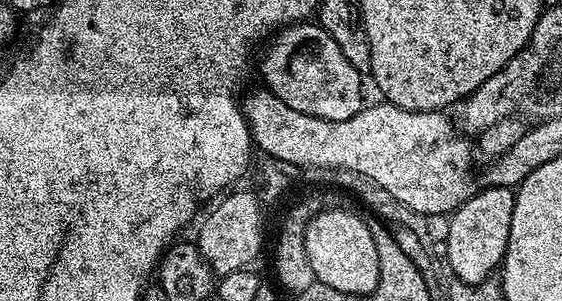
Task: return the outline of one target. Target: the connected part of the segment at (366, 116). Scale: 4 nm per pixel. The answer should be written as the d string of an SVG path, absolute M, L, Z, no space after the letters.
M266 88L251 90L242 95L241 105L247 127L251 130L251 140L256 147L264 150L268 158L289 161L302 168L316 166L316 171L329 169L353 169L377 180L377 183L395 196L402 204L408 205L415 213L424 216L430 214L450 215L461 204L465 204L475 195L477 183L471 171L473 163L473 146L457 129L456 123L446 117L441 110L406 110L395 106L392 102L379 100L376 106L364 105L349 120L325 120L317 116L305 116L305 112L297 112L297 108L289 108L285 100L277 97Z

